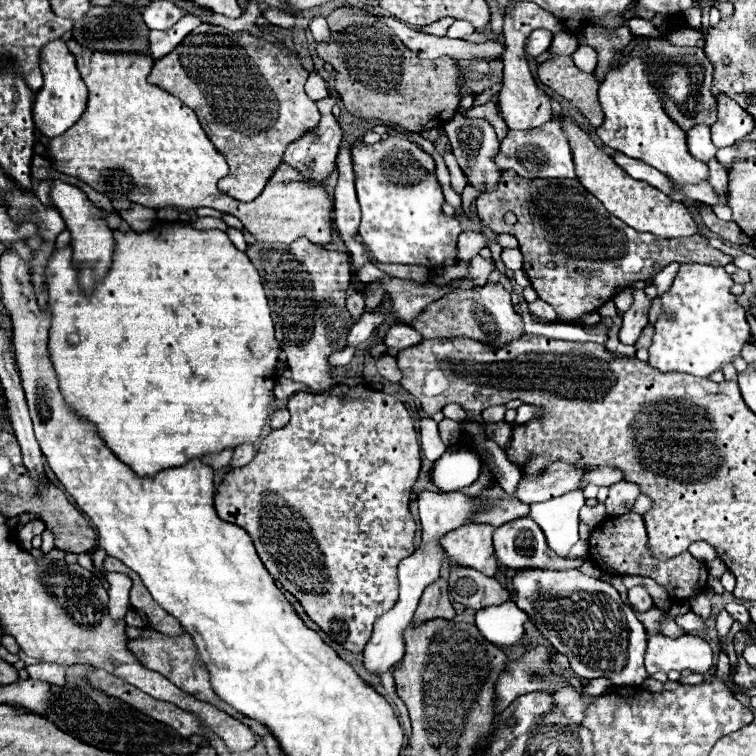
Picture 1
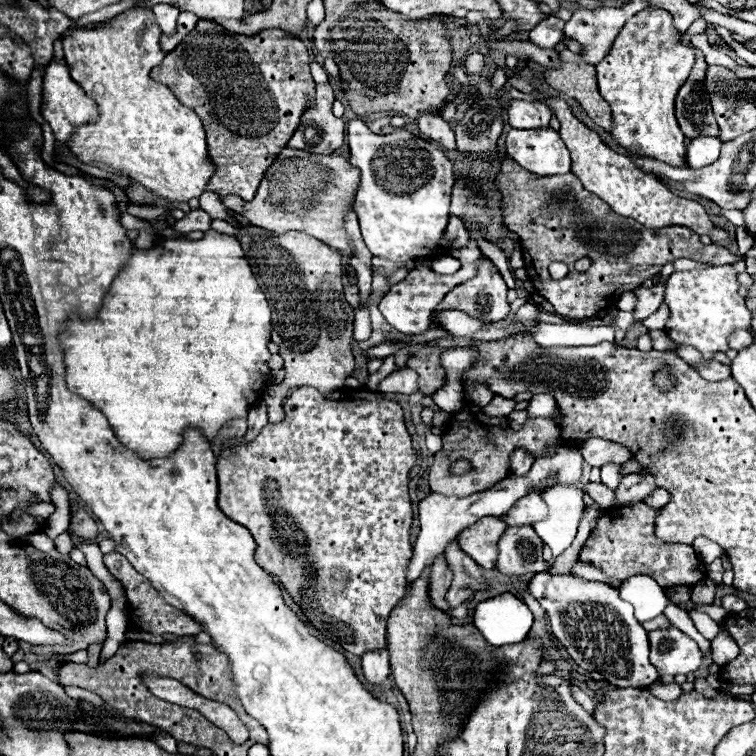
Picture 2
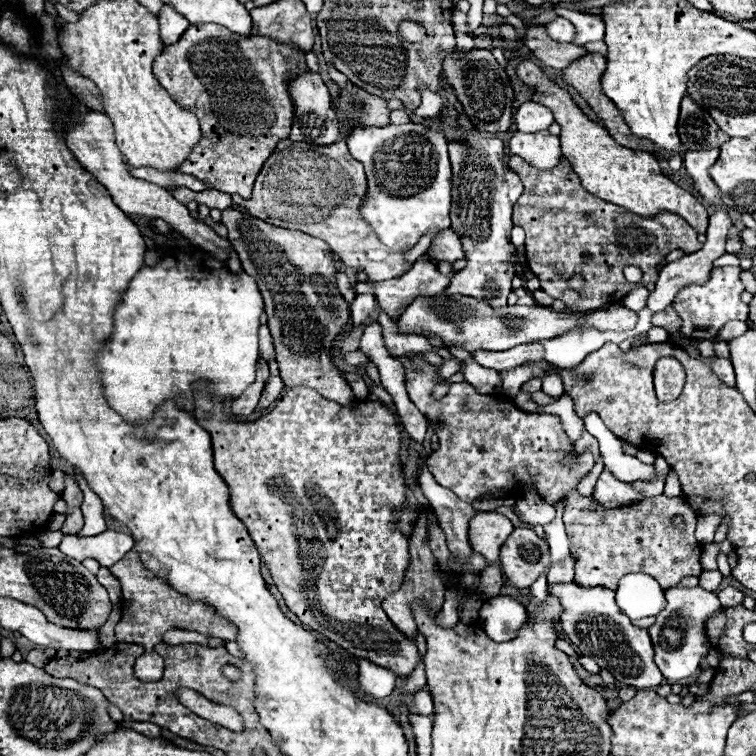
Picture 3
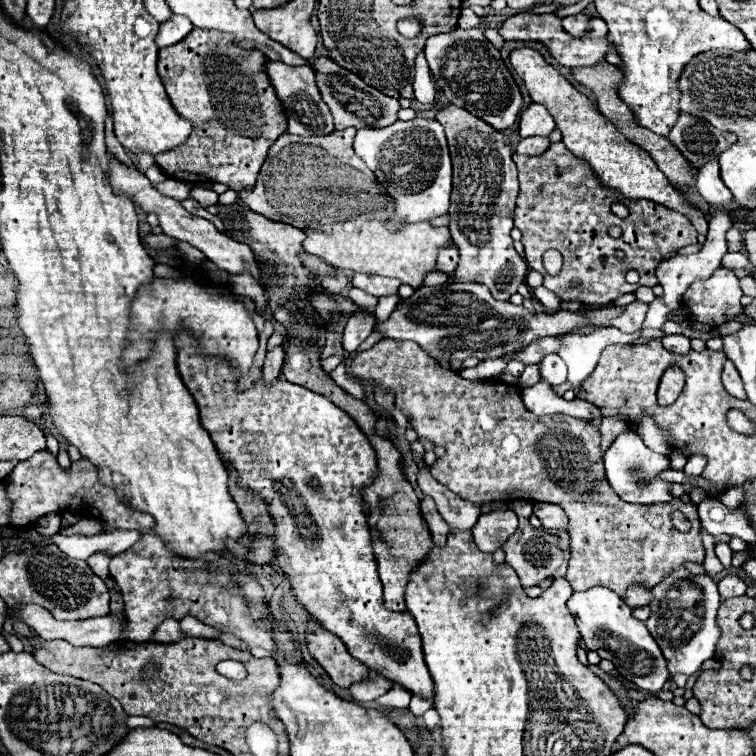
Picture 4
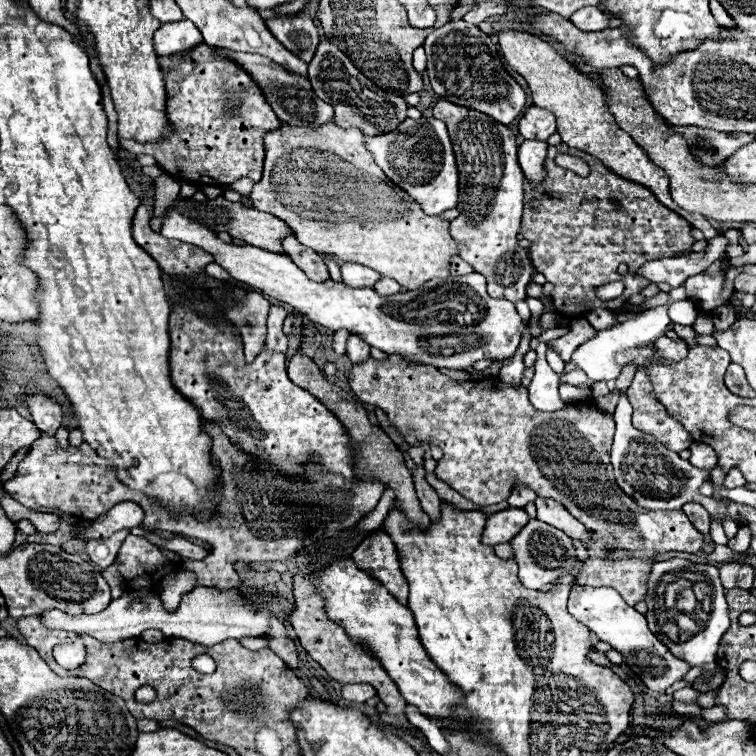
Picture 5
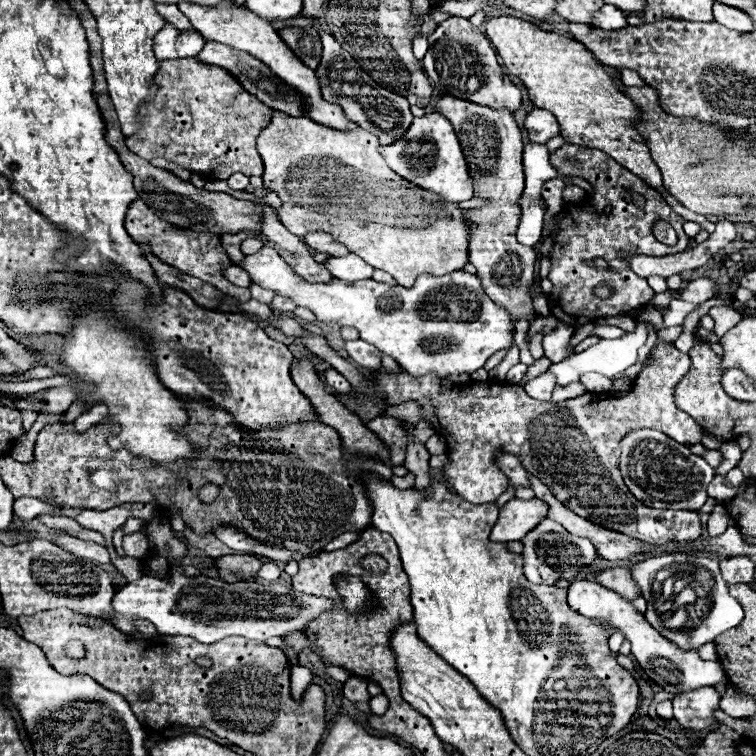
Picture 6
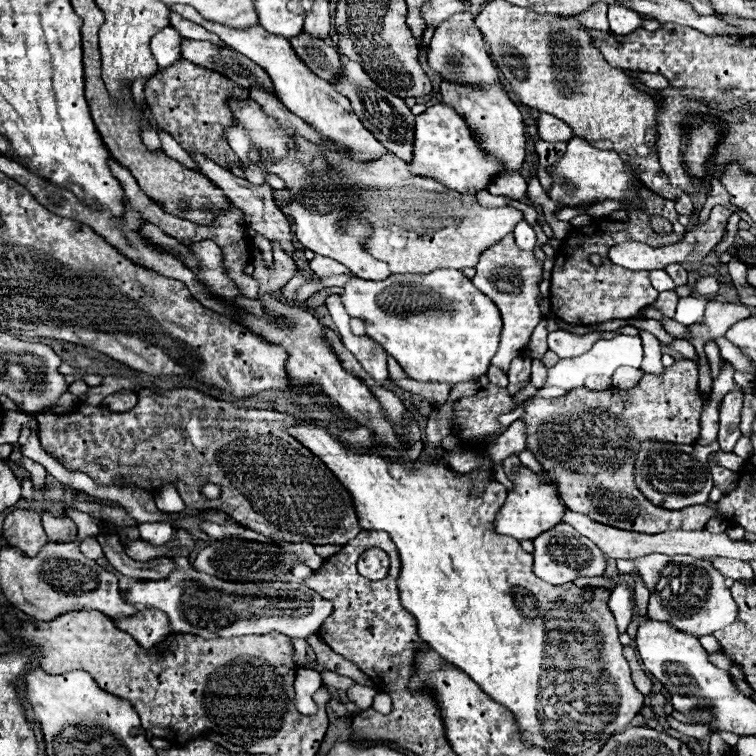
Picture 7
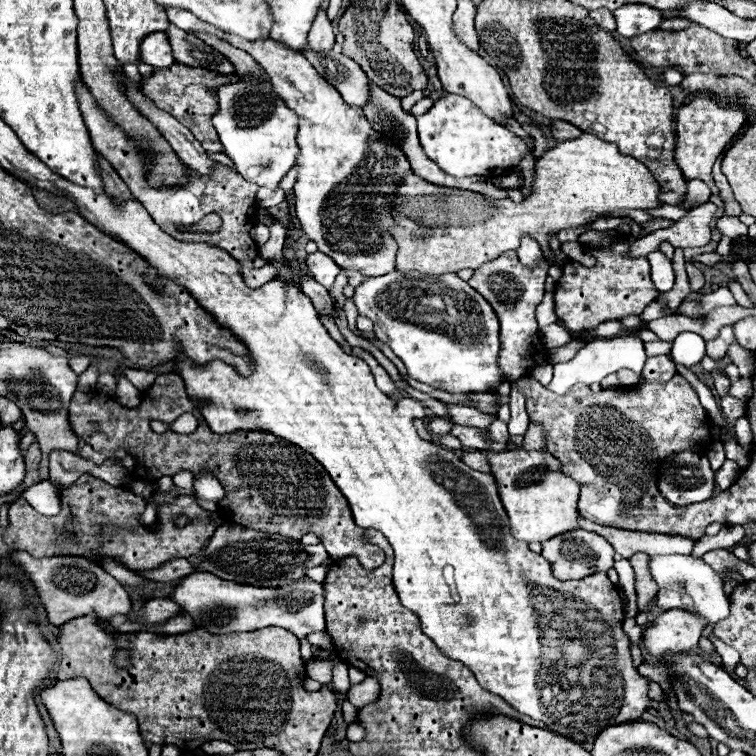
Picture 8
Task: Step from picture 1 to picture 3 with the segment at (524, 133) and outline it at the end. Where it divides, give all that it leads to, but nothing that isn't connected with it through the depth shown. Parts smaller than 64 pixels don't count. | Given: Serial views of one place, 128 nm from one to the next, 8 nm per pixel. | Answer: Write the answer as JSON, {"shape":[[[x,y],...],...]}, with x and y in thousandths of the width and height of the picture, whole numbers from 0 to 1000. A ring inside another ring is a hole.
{"shape":[[[725,172],[706,177],[690,177],[684,173],[675,185],[675,198],[683,198],[683,204],[701,214],[701,218],[718,225],[735,220],[745,206],[741,185]]]}

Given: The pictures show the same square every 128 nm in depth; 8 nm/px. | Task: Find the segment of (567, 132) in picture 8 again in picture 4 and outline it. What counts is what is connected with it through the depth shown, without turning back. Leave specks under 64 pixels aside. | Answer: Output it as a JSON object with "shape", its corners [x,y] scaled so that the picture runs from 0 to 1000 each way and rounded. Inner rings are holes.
{"shape":[[[701,138],[690,151],[688,151],[688,180],[725,180],[735,169],[730,153],[725,146],[714,138]]]}

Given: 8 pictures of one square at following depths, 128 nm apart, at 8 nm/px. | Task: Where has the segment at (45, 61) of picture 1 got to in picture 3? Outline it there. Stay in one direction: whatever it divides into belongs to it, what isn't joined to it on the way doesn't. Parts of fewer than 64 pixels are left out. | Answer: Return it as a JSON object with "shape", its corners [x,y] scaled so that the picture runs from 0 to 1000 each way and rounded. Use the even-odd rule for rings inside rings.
{"shape":[[[124,146],[114,148],[114,153],[108,156],[108,161],[106,164],[98,164],[90,172],[87,190],[98,201],[98,206],[103,209],[103,214],[119,230],[124,230],[130,241],[135,241],[143,249],[148,265],[167,283],[185,283],[185,286],[196,286],[196,288],[214,288],[230,307],[235,307],[246,317],[251,317],[254,325],[278,333],[283,341],[288,341],[294,347],[302,347],[304,344],[307,325],[304,325],[304,320],[299,315],[291,315],[275,296],[254,288],[251,280],[249,280],[249,275],[243,270],[238,270],[220,249],[212,249],[212,246],[198,243],[193,238],[177,235],[172,230],[167,214],[164,214],[164,206],[161,206],[161,201],[156,198],[156,193],[151,188],[151,169],[148,169],[148,161],[146,161],[146,156],[140,151],[124,148]]]}

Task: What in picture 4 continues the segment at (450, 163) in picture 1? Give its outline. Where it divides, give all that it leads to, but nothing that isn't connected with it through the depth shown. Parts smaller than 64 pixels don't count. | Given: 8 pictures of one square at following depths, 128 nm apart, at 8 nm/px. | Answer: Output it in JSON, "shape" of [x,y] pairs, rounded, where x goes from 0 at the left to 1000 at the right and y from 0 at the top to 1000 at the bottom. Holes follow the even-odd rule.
{"shape":[[[556,69],[556,71],[550,74],[548,124],[550,124],[550,132],[558,135],[558,138],[571,138],[574,130],[577,130],[577,116],[574,116],[574,111],[571,111],[566,85],[563,85],[563,79],[561,79],[561,69]]]}

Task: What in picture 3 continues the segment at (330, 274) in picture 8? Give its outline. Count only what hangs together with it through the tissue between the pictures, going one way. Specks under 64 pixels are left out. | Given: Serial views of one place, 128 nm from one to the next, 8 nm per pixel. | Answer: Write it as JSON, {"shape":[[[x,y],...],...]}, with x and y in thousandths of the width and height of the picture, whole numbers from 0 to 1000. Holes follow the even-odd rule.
{"shape":[[[556,341],[556,344],[550,344],[550,349],[548,349],[534,365],[529,365],[529,368],[505,370],[505,373],[487,373],[487,370],[471,373],[471,386],[492,386],[495,394],[500,397],[503,407],[505,407],[511,415],[521,415],[526,407],[534,410],[534,407],[537,407],[548,394],[553,394],[553,392],[577,392],[579,386],[590,384],[590,378],[595,376],[595,365],[598,365],[598,360],[595,360],[593,365],[585,365],[571,344],[558,344],[558,341]]]}

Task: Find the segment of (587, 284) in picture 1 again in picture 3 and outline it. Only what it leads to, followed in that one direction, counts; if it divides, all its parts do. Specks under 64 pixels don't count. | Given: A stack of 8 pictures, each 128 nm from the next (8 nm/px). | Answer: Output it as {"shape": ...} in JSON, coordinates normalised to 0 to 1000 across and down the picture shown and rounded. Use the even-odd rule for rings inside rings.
{"shape":[[[675,204],[672,220],[680,222],[693,241],[693,257],[680,270],[677,294],[696,304],[698,352],[714,368],[717,384],[730,394],[743,397],[757,413],[780,413],[815,402],[841,378],[868,373],[870,354],[889,331],[902,328],[907,336],[915,336],[929,328],[918,302],[892,280],[876,278],[865,286],[844,286],[775,254],[746,206],[733,222],[714,225]],[[728,349],[735,349],[743,362],[735,362],[733,368],[733,354],[728,354]],[[828,352],[849,354],[849,373],[828,373],[823,362]],[[759,362],[767,362],[775,373],[767,386],[749,376]]]}

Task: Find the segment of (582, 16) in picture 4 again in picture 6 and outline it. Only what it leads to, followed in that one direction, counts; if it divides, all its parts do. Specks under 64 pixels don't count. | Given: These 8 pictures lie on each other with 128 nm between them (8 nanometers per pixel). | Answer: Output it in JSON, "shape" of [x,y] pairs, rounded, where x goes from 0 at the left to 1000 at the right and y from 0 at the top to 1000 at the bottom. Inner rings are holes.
{"shape":[[[799,5],[791,13],[791,21],[786,21],[786,34],[796,40],[820,40],[820,37],[828,37],[831,29],[828,29],[828,19],[820,11],[810,5]]]}

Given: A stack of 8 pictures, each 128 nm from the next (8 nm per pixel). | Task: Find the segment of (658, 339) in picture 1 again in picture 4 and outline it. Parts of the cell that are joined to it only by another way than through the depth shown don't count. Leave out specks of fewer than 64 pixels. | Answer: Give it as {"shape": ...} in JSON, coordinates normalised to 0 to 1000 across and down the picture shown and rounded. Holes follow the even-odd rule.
{"shape":[[[950,354],[939,368],[918,370],[910,378],[902,402],[910,407],[913,423],[952,431],[984,413],[979,394],[981,384],[976,381],[976,368],[971,360],[963,354]]]}

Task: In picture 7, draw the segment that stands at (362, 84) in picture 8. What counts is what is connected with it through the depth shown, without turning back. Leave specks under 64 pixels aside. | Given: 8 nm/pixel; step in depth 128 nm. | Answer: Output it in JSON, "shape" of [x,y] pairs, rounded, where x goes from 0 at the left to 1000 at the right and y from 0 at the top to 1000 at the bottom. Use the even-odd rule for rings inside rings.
{"shape":[[[399,45],[384,53],[384,58],[392,66],[392,71],[410,87],[410,93],[418,95],[418,101],[442,108],[452,98],[452,82],[447,77],[447,69],[431,56]]]}

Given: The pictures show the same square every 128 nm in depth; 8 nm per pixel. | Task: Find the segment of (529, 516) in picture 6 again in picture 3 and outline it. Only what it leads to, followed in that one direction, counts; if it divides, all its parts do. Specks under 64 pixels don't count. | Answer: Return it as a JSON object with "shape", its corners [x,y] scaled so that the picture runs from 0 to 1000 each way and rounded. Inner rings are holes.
{"shape":[[[635,677],[622,688],[622,720],[627,730],[643,735],[651,746],[659,741],[664,720],[680,704],[677,690],[659,677]]]}

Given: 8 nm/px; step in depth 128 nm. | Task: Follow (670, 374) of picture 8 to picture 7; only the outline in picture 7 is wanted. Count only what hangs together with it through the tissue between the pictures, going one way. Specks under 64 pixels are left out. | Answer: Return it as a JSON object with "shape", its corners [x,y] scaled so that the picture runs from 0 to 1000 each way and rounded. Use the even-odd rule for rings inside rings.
{"shape":[[[847,438],[845,442],[851,462],[852,474],[849,478],[849,492],[852,495],[865,495],[865,497],[873,497],[878,492],[878,484],[876,484],[876,456],[872,450],[856,438]]]}

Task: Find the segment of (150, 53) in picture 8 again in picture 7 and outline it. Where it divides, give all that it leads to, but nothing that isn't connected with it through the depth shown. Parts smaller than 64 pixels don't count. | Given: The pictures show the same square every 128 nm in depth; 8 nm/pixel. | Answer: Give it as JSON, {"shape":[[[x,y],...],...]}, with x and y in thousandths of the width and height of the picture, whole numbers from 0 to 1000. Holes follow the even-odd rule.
{"shape":[[[217,37],[198,53],[198,66],[204,71],[204,79],[209,90],[222,90],[225,85],[238,79],[238,63],[235,58],[241,56],[241,48],[230,42],[230,37]]]}

